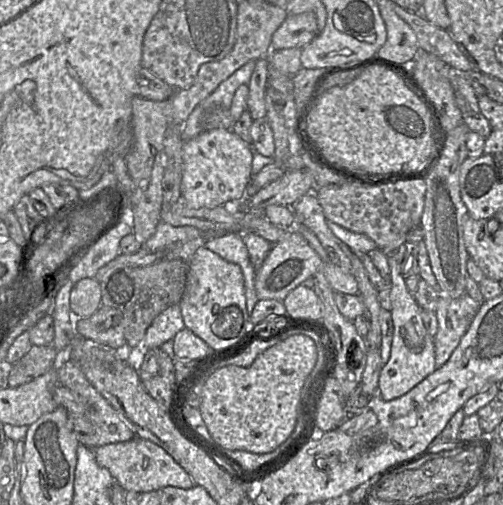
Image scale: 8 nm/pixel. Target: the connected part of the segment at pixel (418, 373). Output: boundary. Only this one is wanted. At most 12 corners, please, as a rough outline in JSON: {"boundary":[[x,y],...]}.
{"boundary":[[395,253],[390,312],[394,335],[378,395],[391,401],[437,367],[423,310]]}

